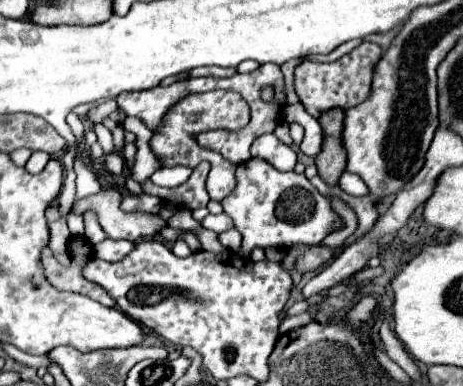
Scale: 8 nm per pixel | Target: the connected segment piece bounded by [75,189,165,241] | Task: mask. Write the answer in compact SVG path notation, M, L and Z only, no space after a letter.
M113 189L99 191L91 197L85 197L75 203L75 211L83 215L83 211L95 211L99 217L99 225L111 239L127 239L139 241L155 235L163 223L163 219L141 213L141 211L123 211L121 209L121 195Z

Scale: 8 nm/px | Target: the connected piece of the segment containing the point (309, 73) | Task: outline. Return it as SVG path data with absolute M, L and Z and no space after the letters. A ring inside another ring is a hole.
M361 43L351 53L343 55L341 59L333 63L313 63L303 61L295 67L295 93L299 101L303 103L305 111L317 119L317 113L325 113L333 107L351 109L367 99L367 93L371 89L371 73L375 67L375 61L381 57L381 47L375 43Z

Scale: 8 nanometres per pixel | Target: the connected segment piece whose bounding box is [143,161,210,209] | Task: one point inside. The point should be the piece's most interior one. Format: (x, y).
(192, 193)

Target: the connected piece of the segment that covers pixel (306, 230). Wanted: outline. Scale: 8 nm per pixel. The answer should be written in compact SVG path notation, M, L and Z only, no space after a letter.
M249 159L237 167L237 187L221 201L221 205L243 237L241 247L235 251L241 259L249 259L255 247L317 245L327 235L345 227L343 219L329 205L329 199L323 197L305 175L277 171L263 159Z

